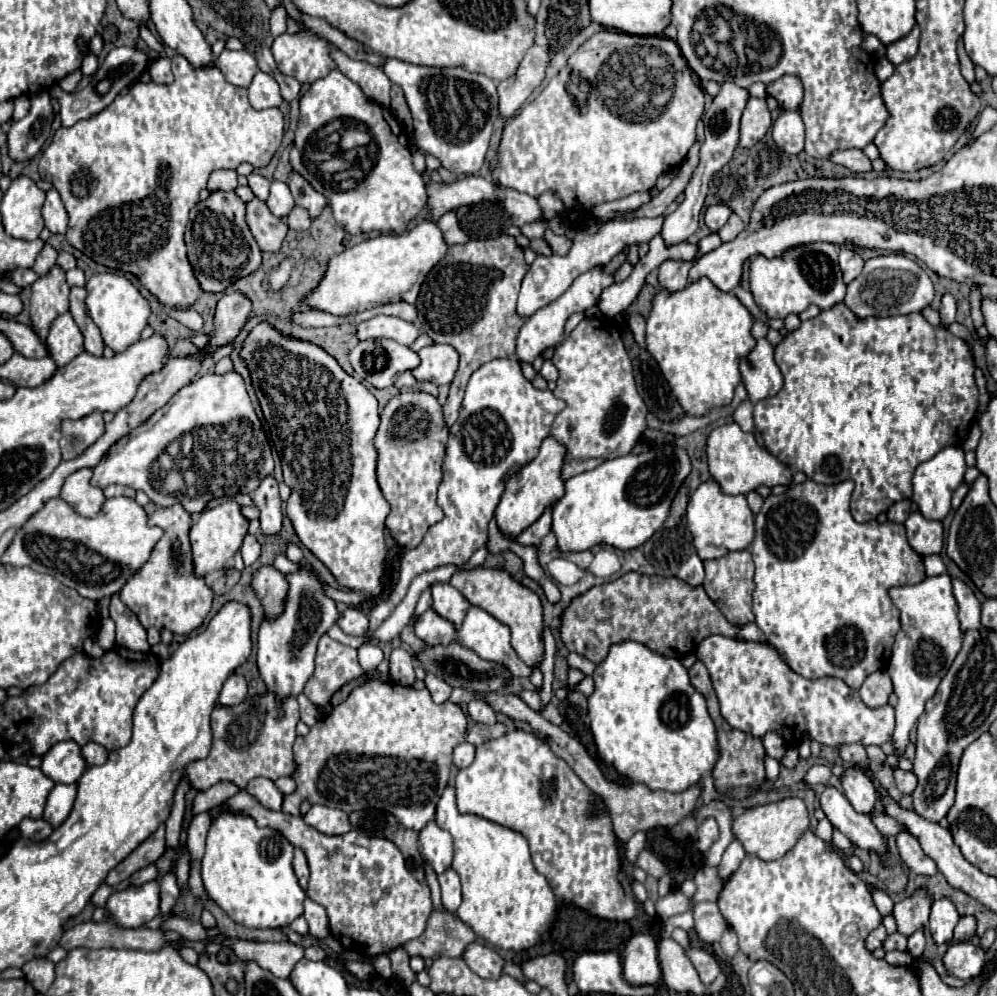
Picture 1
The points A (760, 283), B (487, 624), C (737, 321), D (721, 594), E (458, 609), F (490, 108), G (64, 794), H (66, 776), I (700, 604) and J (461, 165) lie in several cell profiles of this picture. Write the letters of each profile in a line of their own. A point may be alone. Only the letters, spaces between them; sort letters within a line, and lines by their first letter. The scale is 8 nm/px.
A
B
C
D
E
F J
G
H
I

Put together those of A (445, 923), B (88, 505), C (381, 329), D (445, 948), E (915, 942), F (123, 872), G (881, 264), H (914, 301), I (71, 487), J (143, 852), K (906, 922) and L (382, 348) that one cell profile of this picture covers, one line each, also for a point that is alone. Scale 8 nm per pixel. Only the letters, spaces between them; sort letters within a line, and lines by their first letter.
A D
B I
C
E
F J
G H
K
L

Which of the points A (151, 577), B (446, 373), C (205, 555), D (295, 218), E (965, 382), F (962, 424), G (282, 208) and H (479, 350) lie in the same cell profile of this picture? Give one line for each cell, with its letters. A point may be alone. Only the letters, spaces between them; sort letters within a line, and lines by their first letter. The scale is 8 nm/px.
A
B
C
D
E F
G
H

